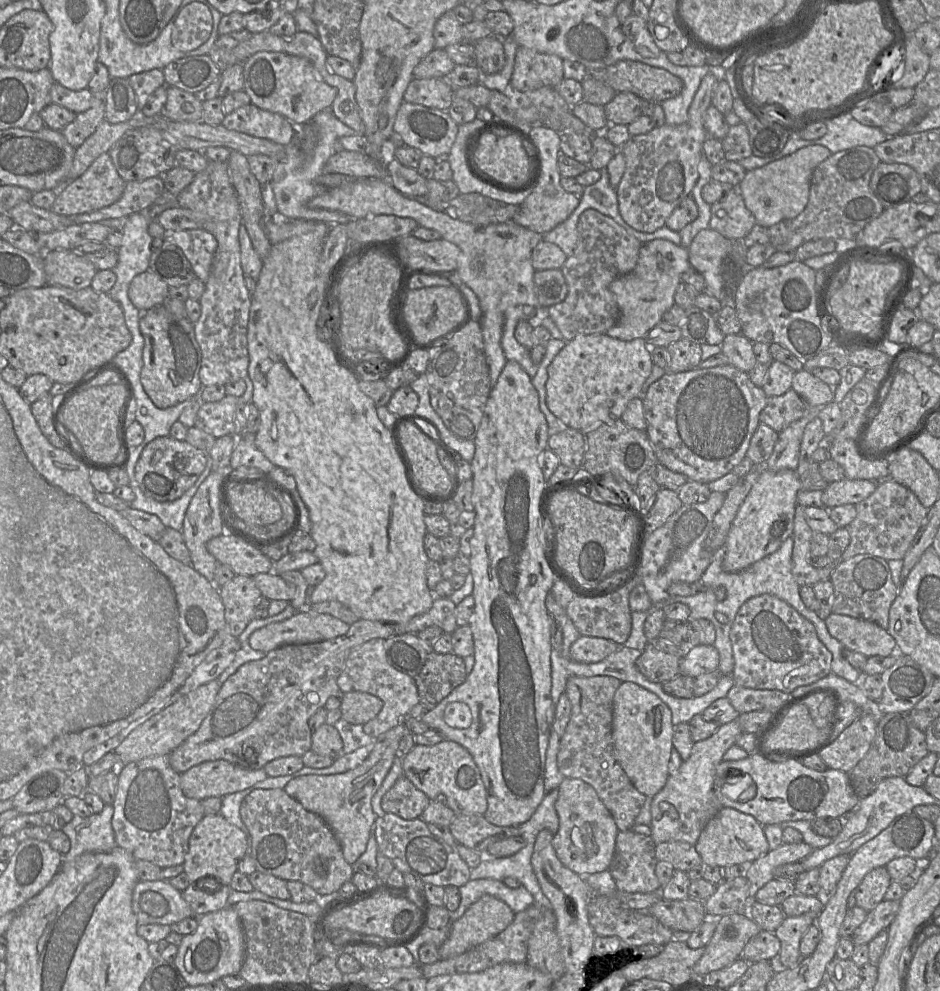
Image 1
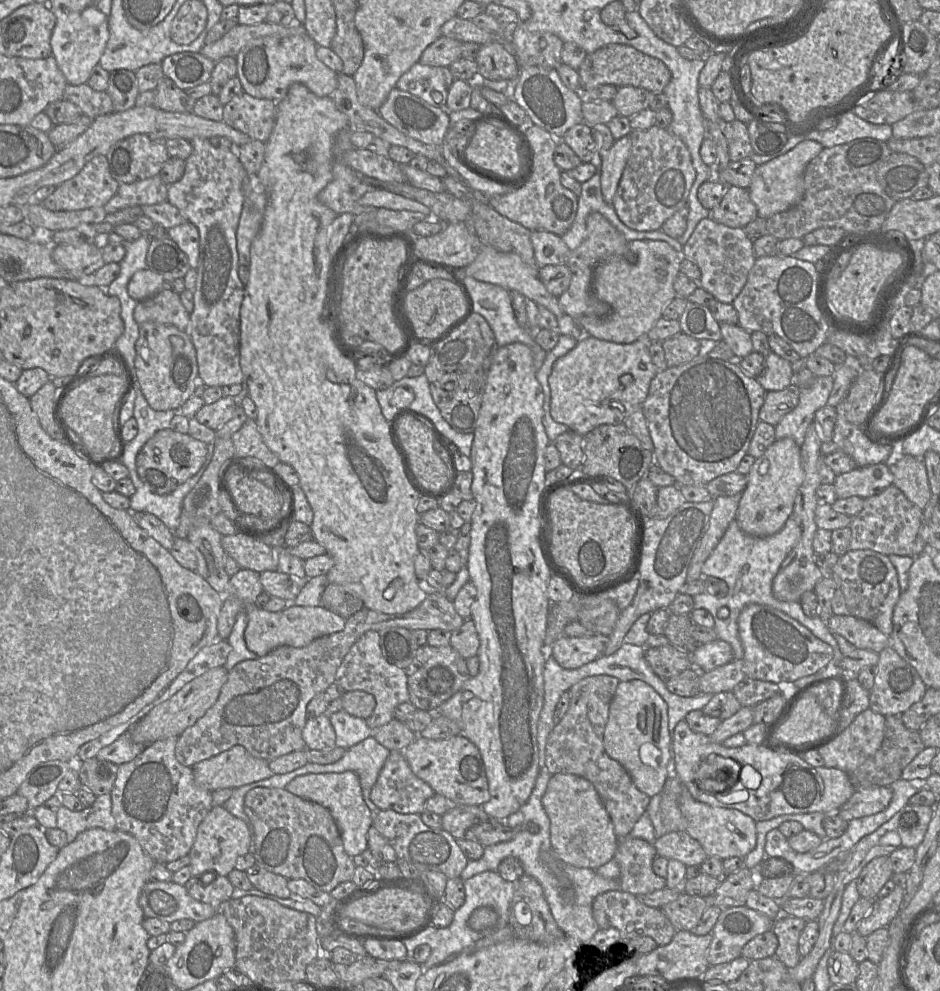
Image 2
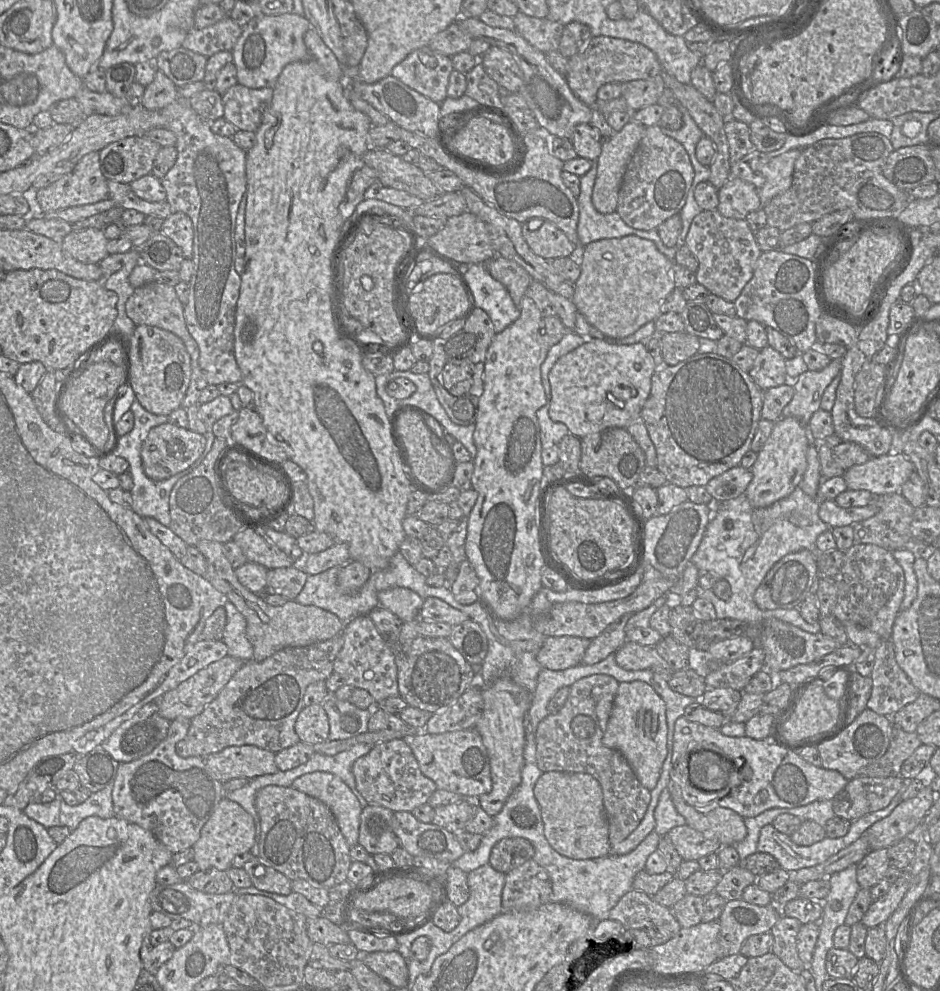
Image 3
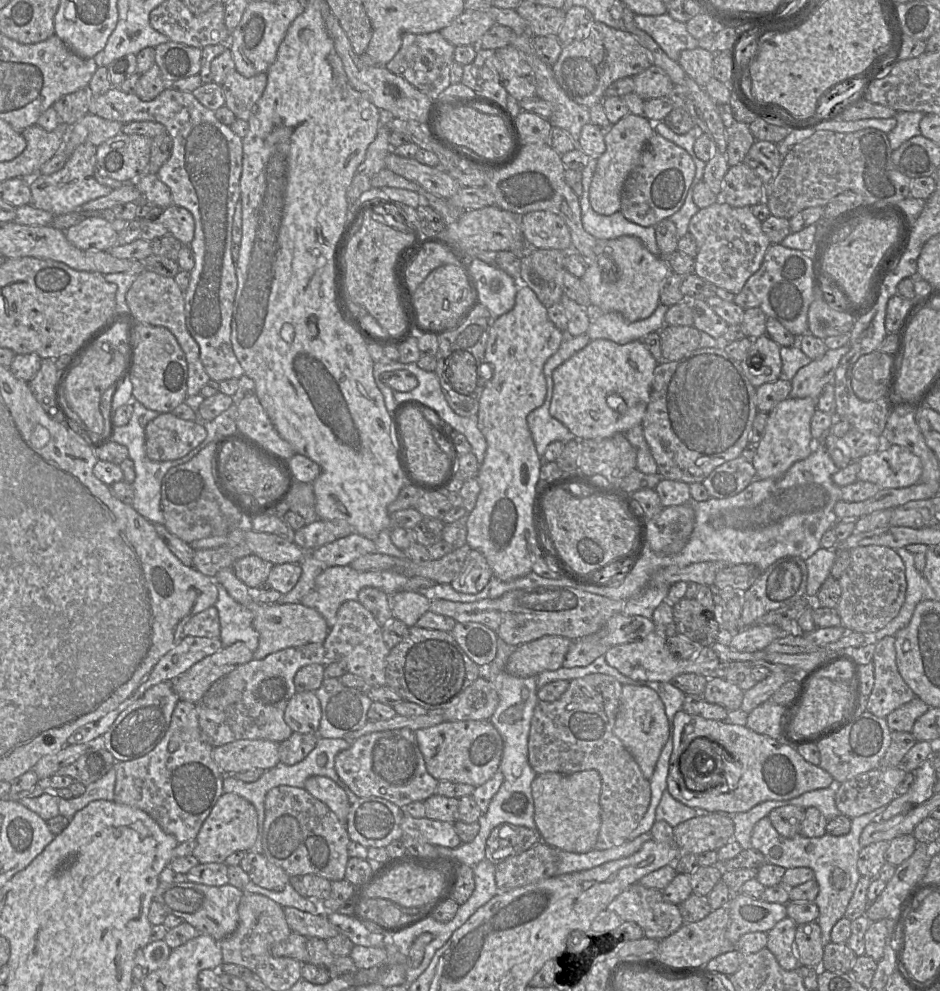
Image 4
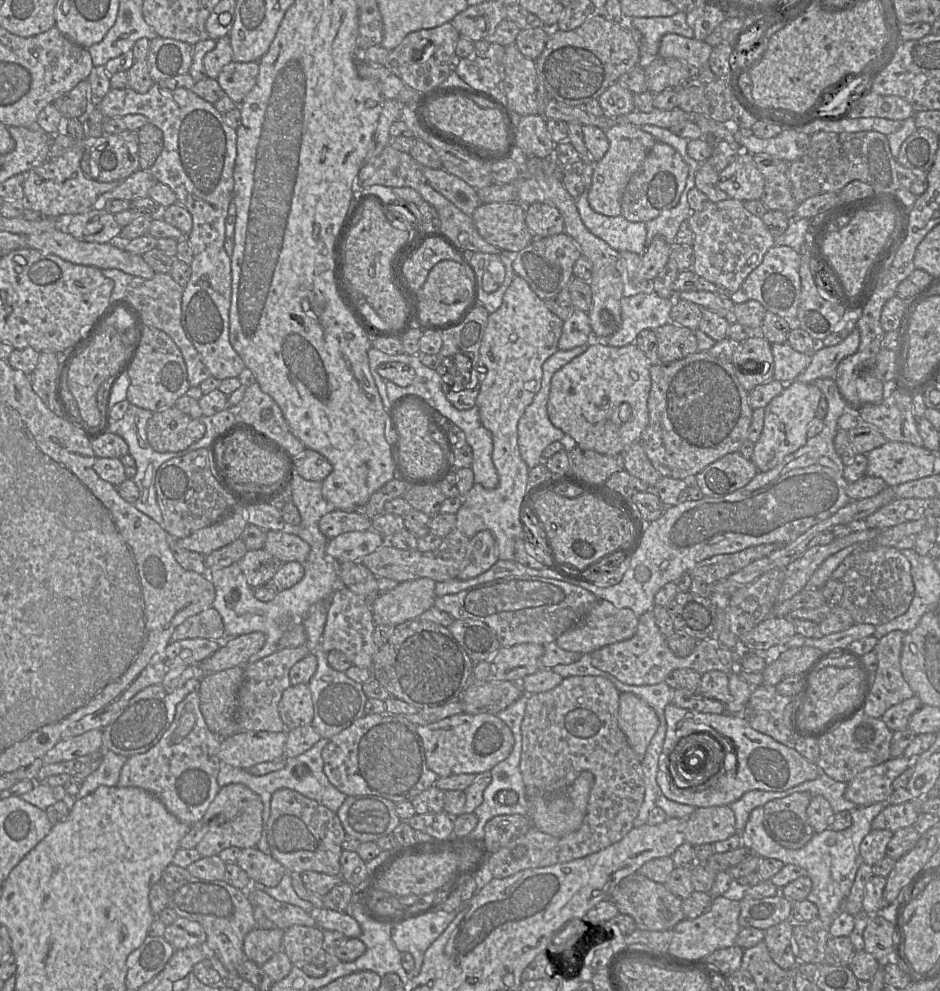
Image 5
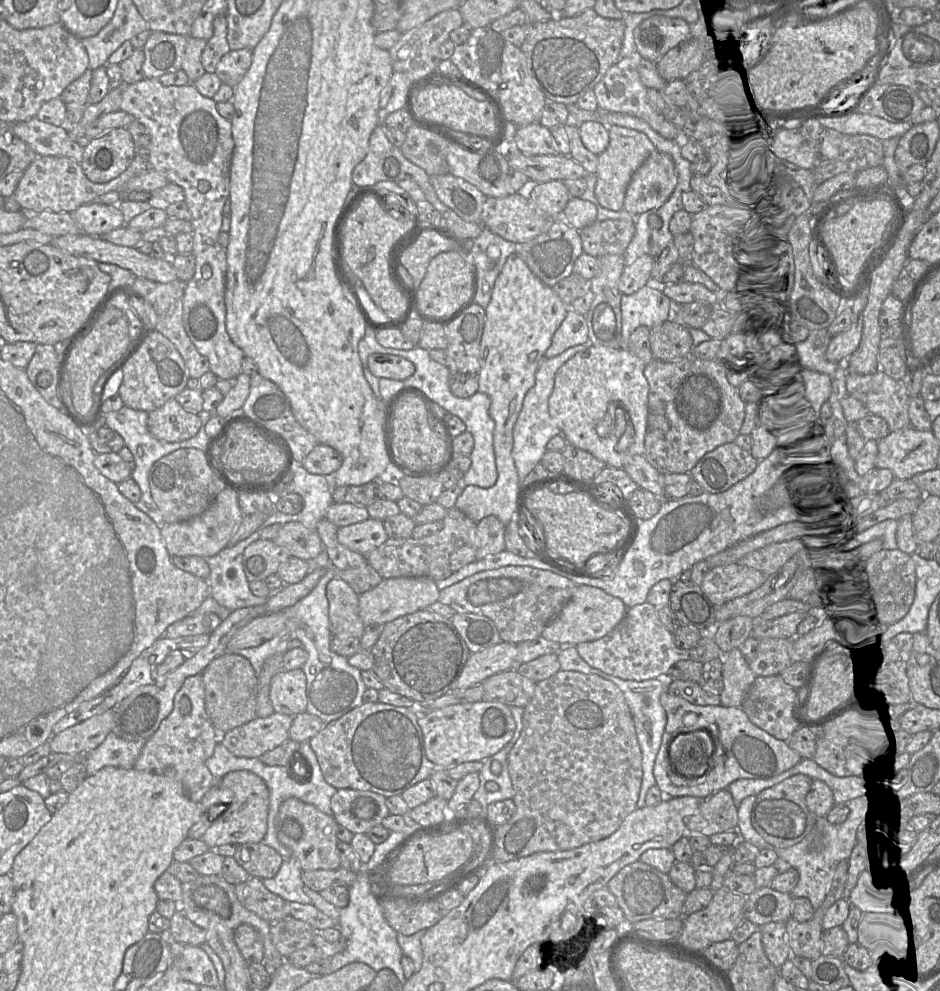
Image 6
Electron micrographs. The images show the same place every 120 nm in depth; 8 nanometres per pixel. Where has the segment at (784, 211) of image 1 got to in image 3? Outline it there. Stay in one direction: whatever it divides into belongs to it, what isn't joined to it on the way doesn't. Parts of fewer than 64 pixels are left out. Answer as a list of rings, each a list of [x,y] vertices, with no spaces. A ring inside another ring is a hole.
[[[793,148],[778,155],[763,167],[764,185],[758,189],[762,208],[775,196],[784,193],[792,185],[794,165],[803,149]]]

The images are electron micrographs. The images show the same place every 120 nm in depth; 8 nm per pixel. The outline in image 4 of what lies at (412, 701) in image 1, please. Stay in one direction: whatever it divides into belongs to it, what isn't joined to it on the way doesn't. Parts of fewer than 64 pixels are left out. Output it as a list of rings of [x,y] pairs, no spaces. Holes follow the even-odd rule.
[[[357,600],[346,601],[339,607],[336,622],[330,628],[323,646],[324,665],[344,663],[348,672],[362,678],[368,687],[386,686],[386,658],[390,649],[384,643],[382,628],[374,616]]]

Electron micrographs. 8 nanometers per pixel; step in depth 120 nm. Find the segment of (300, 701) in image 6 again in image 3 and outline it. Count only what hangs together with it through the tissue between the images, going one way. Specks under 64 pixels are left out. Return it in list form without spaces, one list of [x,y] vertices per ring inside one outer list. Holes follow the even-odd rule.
[[[313,704],[304,707],[296,719],[294,729],[300,741],[304,743],[314,746],[327,741],[330,727],[323,706]]]

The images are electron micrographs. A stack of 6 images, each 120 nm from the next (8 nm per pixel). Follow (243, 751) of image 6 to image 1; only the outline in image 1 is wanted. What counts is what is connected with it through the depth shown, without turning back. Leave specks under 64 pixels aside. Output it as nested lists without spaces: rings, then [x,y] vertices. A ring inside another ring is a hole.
[[[226,760],[208,761],[182,773],[180,788],[186,797],[203,801],[245,790],[267,777],[263,768],[245,769]]]

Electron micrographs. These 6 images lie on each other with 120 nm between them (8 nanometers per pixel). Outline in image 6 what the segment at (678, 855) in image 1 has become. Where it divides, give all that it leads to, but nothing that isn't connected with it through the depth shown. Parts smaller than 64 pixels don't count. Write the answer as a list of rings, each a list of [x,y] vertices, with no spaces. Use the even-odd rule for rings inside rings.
[[[722,789],[703,799],[687,820],[687,834],[713,834],[738,831],[738,807],[728,789]]]

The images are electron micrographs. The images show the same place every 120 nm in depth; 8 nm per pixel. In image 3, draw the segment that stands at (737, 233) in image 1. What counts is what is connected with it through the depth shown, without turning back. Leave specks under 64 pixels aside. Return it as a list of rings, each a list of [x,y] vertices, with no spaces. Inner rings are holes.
[[[730,177],[718,190],[717,210],[725,217],[745,219],[753,211],[762,208],[758,189],[741,178]]]

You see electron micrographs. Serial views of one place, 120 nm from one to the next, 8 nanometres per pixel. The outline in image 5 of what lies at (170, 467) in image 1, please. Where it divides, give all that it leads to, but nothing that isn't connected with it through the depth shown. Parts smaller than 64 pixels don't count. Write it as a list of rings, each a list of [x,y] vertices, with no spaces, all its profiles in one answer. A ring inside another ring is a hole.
[[[173,406],[153,412],[146,434],[155,451],[178,452],[199,441],[205,434],[205,425]]]

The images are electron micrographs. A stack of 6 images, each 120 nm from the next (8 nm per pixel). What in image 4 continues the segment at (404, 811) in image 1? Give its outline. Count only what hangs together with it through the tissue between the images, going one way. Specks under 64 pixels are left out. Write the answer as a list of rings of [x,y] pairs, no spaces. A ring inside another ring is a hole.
[[[400,728],[373,732],[353,741],[335,757],[335,771],[358,797],[380,797],[403,807],[436,794],[439,781],[431,776],[418,746],[415,731]]]

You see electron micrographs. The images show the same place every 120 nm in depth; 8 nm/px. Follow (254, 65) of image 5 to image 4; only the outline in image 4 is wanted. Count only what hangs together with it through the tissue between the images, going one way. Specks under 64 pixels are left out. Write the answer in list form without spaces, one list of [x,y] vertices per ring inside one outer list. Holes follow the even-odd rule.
[[[235,69],[226,76],[221,86],[225,105],[236,118],[248,121],[265,90],[266,84],[266,73],[259,73],[247,78]]]

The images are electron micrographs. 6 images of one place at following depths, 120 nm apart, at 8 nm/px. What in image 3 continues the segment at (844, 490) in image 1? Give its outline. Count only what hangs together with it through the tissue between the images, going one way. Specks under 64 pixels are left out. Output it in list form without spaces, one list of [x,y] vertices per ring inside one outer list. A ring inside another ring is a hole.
[[[892,439],[891,449],[887,454],[871,457],[864,464],[848,468],[843,474],[847,490],[867,490],[874,497],[900,493],[902,485],[915,469],[903,453],[894,451]]]

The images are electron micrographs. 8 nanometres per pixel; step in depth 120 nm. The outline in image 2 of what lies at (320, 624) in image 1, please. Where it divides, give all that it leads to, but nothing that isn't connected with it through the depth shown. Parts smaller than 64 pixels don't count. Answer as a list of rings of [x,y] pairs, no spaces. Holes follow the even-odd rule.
[[[293,605],[278,612],[251,606],[247,608],[246,614],[248,618],[244,632],[246,646],[258,657],[267,655],[279,646],[305,647],[317,638],[342,631],[346,622],[346,619],[322,606]]]

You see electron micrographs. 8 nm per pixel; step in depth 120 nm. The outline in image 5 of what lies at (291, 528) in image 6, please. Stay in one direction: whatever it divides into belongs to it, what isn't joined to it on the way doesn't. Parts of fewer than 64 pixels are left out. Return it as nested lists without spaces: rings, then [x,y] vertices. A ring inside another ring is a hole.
[[[267,531],[264,549],[282,562],[303,563],[310,553],[310,545],[297,534],[282,531]]]

